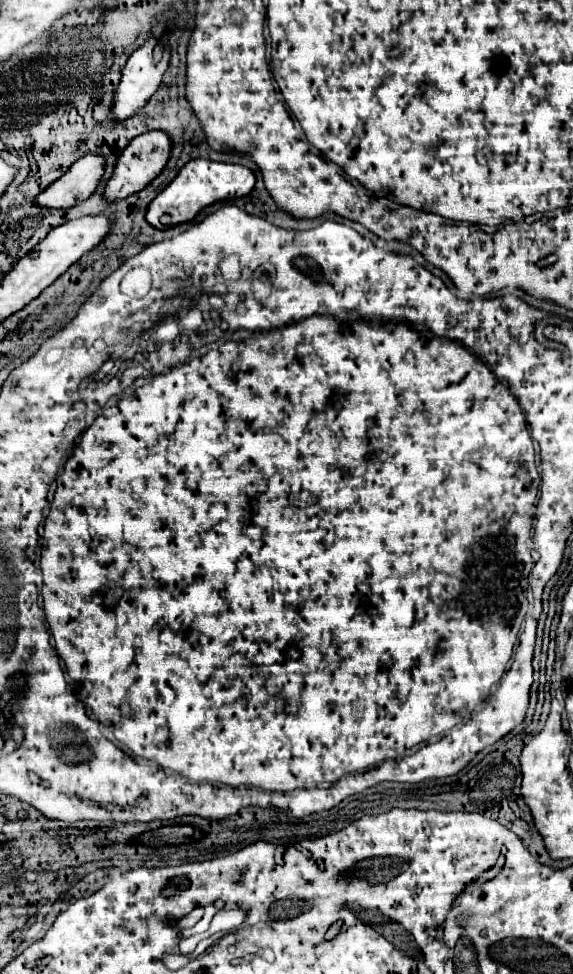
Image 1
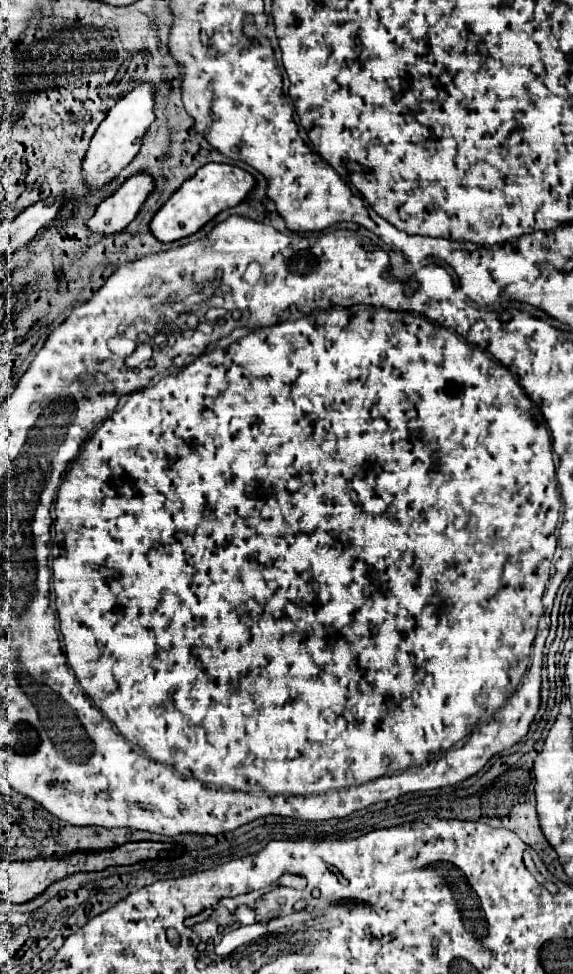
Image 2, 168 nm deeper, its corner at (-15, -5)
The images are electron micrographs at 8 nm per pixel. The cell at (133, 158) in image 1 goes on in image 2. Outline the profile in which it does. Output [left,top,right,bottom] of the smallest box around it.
[87,173,153,235]

